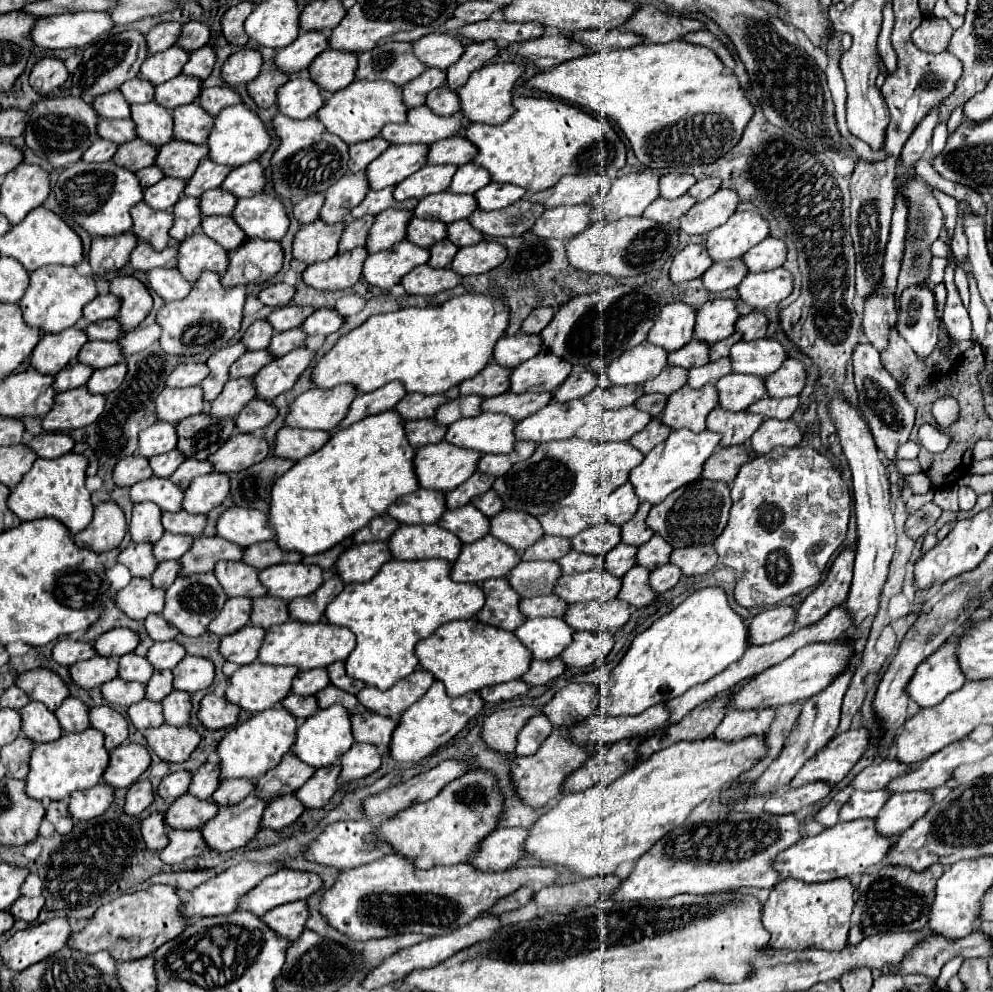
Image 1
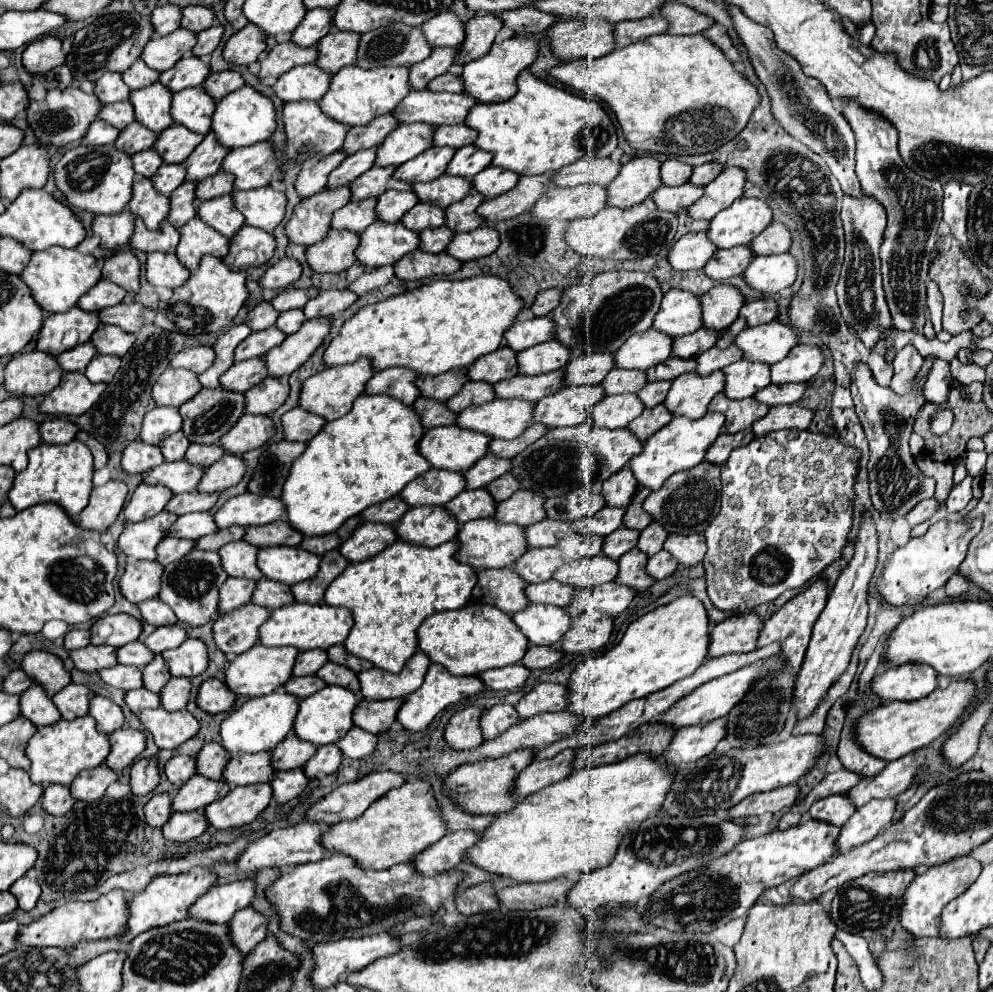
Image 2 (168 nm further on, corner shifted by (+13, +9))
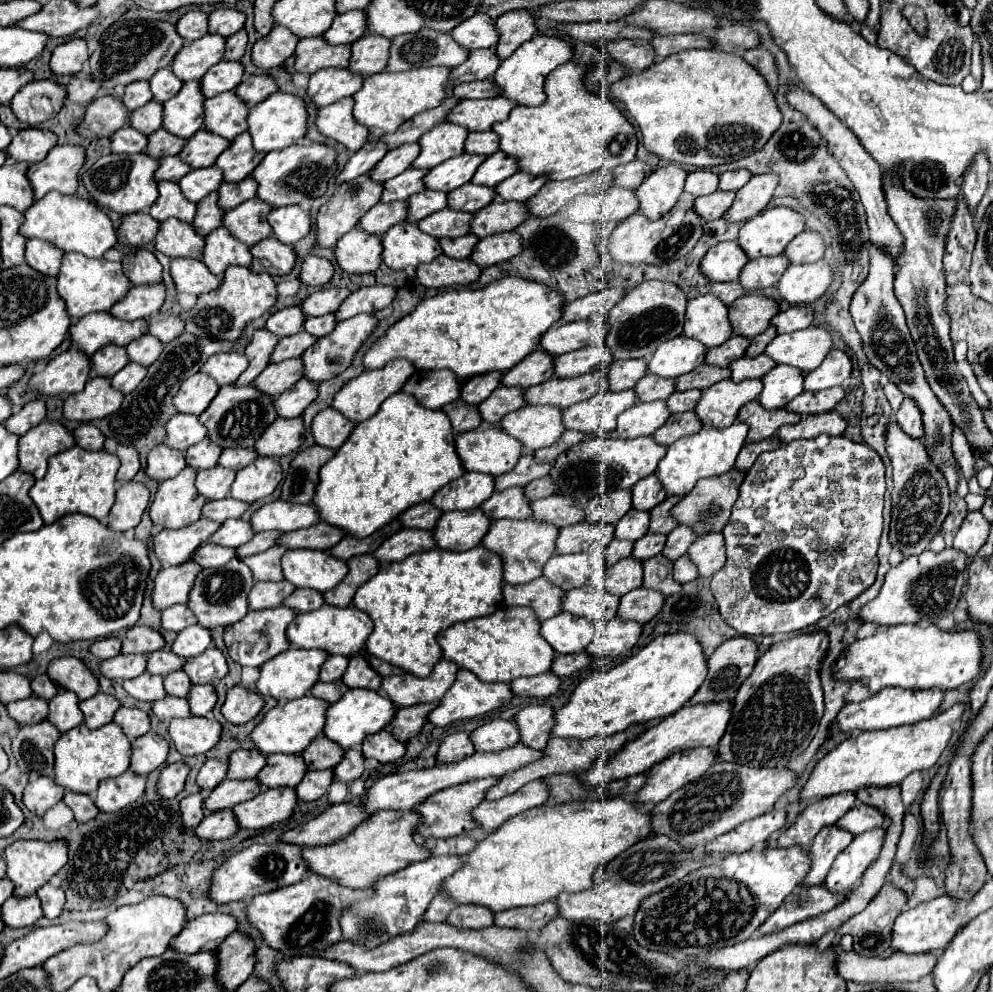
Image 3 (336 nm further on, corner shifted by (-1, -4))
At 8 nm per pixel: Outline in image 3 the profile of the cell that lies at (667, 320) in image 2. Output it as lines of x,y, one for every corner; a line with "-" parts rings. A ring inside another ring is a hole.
714,295
690,299
682,335
700,341
706,349
722,345
732,335
732,327
728,323
728,307

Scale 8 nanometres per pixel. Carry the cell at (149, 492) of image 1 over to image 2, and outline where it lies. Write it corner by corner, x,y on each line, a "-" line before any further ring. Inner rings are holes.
186,460
164,462
158,468
152,468
148,474
144,474
144,480
148,484
162,484
170,488
174,494
194,492
204,476
204,470
204,466
194,466

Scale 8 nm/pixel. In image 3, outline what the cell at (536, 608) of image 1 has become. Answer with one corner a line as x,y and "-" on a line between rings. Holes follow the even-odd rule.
592,587
570,589
562,597
562,611
584,617
592,623
606,623
616,617
616,607
620,599
614,595
606,595
602,591
594,591

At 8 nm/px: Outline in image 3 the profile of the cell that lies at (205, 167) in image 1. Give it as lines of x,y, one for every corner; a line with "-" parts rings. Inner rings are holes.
242,133
230,143
230,147
224,153
220,153
214,165
216,169
222,171
224,181
238,183
254,171
254,167
262,161
262,157
264,153
254,151
252,139
248,139
248,133

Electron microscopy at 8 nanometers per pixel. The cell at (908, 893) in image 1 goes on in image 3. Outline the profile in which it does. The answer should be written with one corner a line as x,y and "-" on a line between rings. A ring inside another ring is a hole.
884,883
884,887
874,895
874,899
868,903
868,907
864,911
860,911
858,915
850,917
840,929
838,929
838,937
848,933
854,937
854,951
866,957
874,957
874,955
884,955
884,951
890,947
892,941
892,927
894,927
894,919
898,917
898,913
902,911
902,907
908,903
908,895
898,889
894,883

